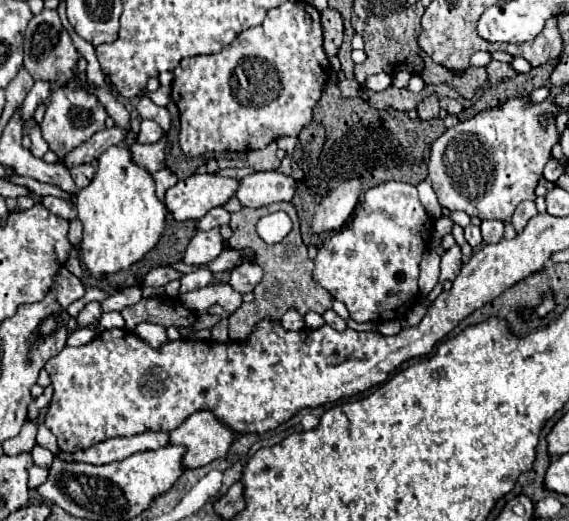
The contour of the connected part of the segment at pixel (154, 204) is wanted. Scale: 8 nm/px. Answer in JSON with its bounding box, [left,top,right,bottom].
[77,145,167,277]

